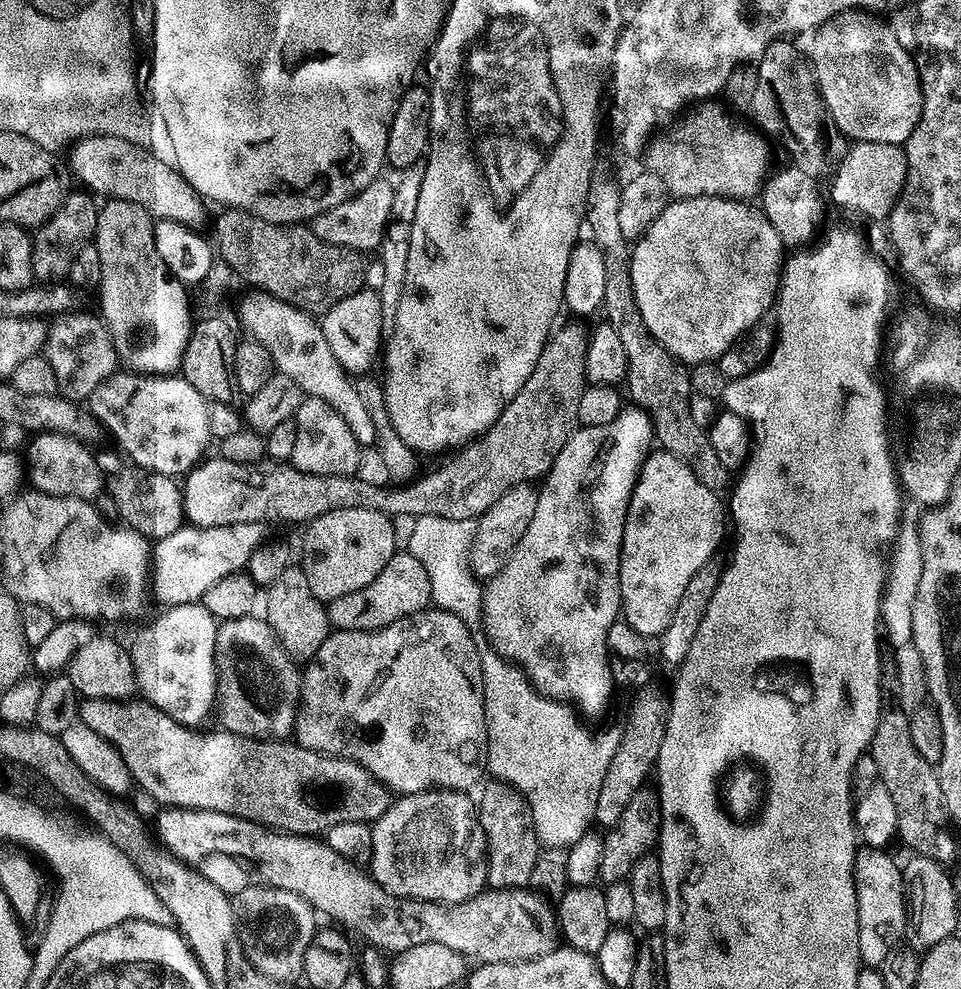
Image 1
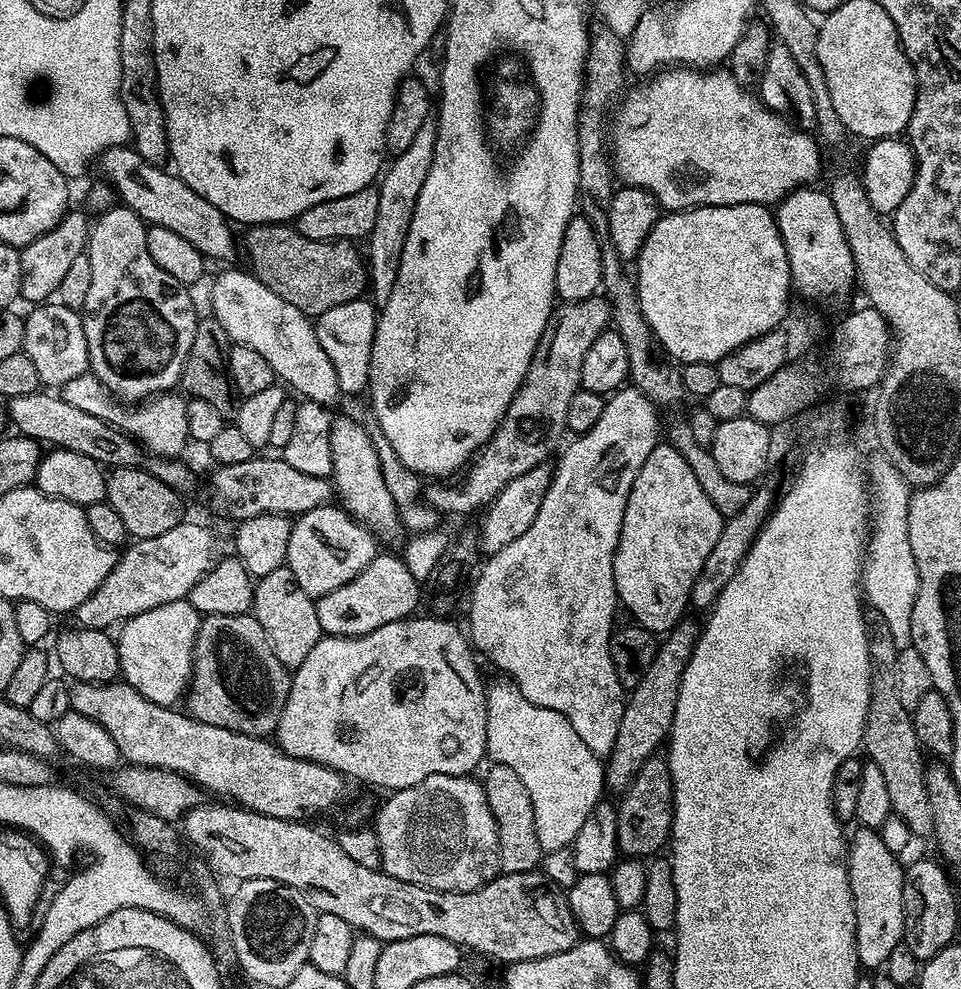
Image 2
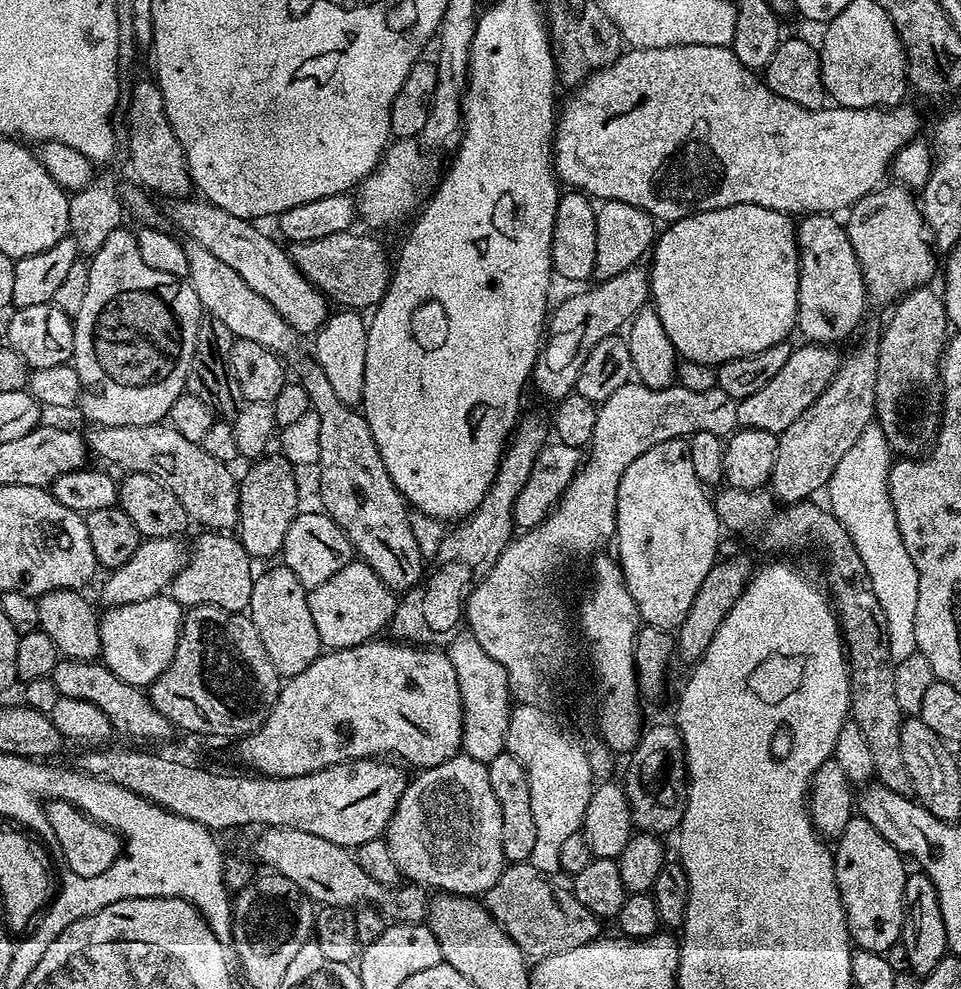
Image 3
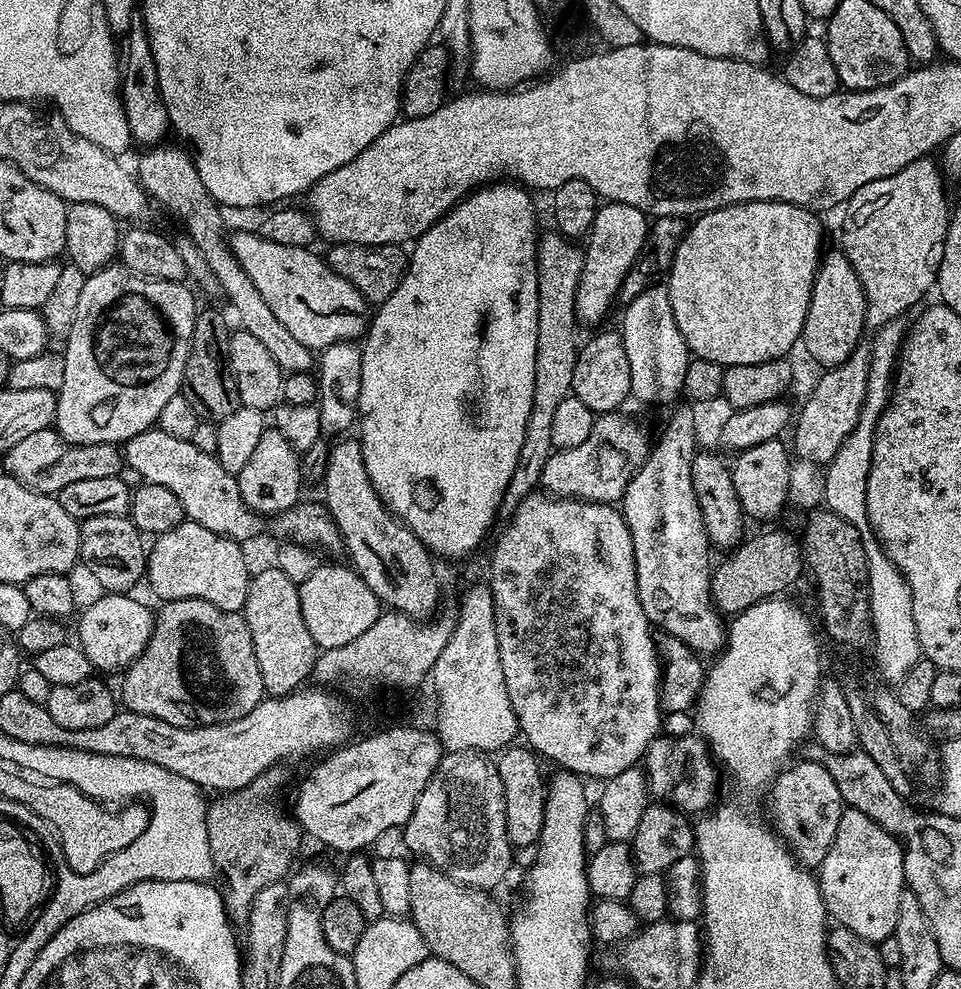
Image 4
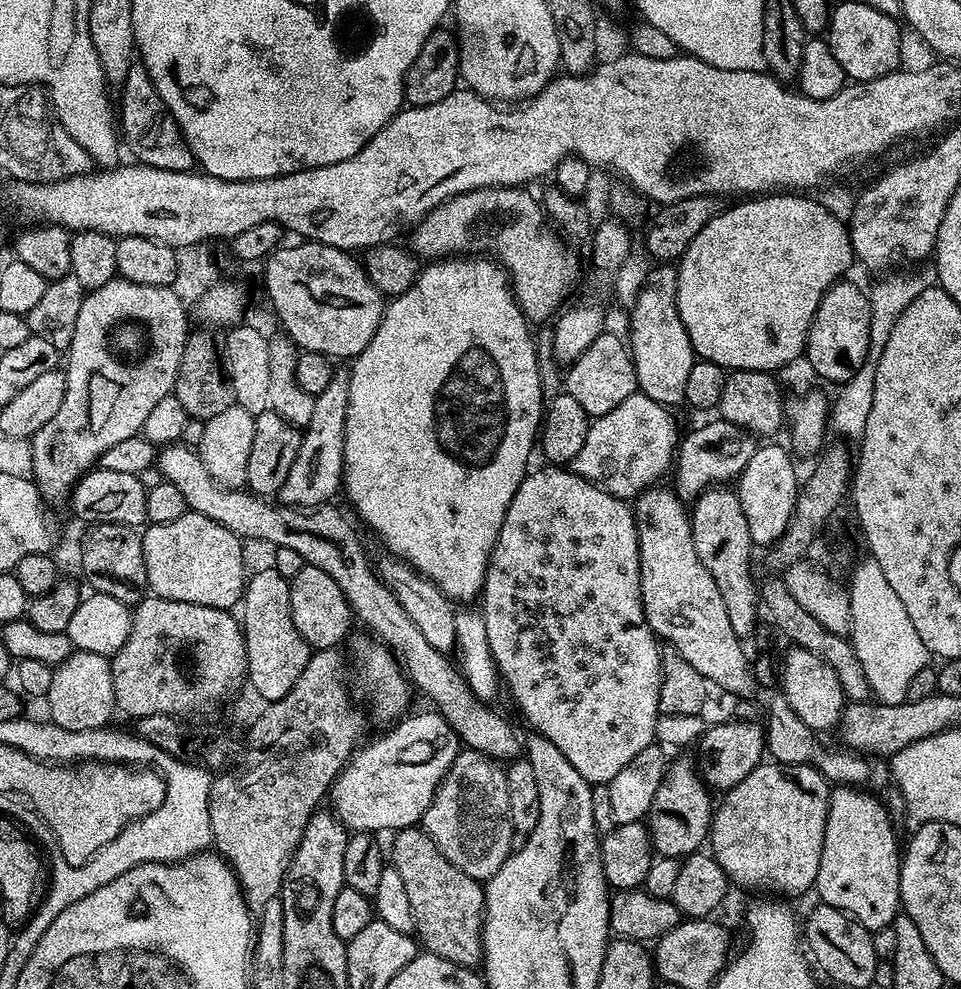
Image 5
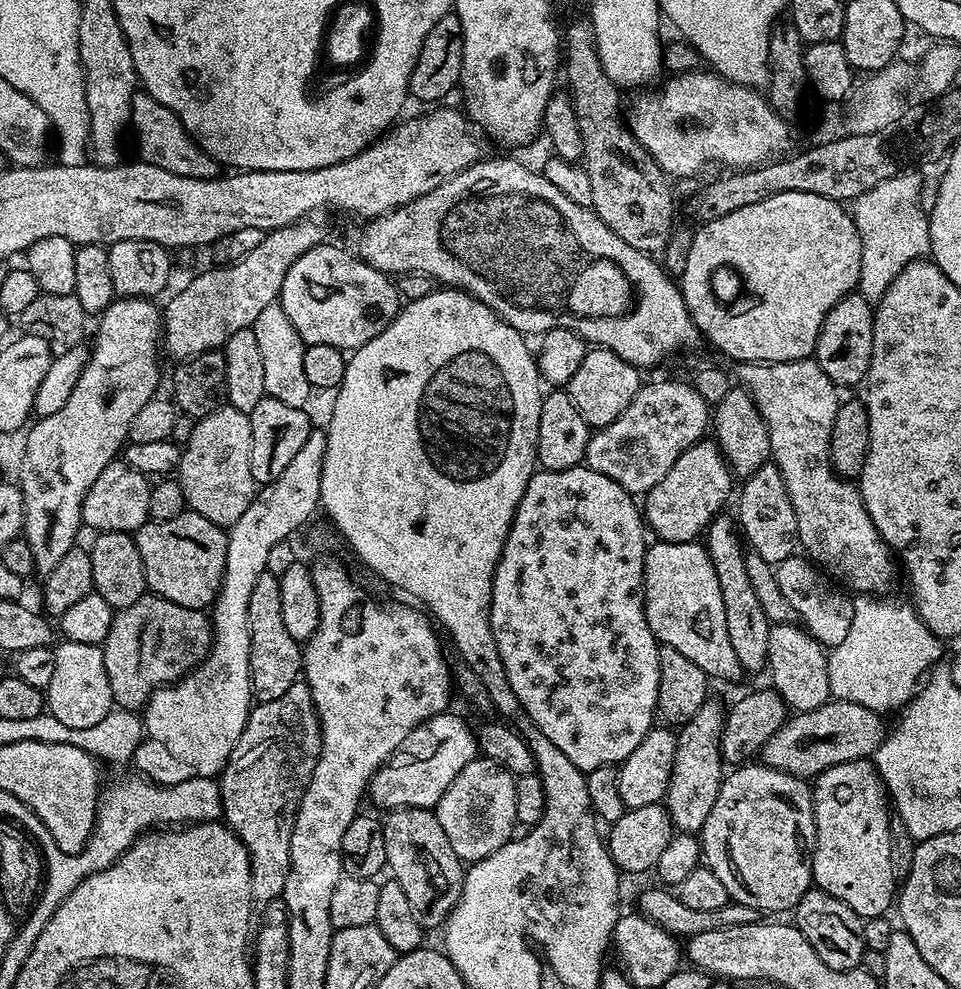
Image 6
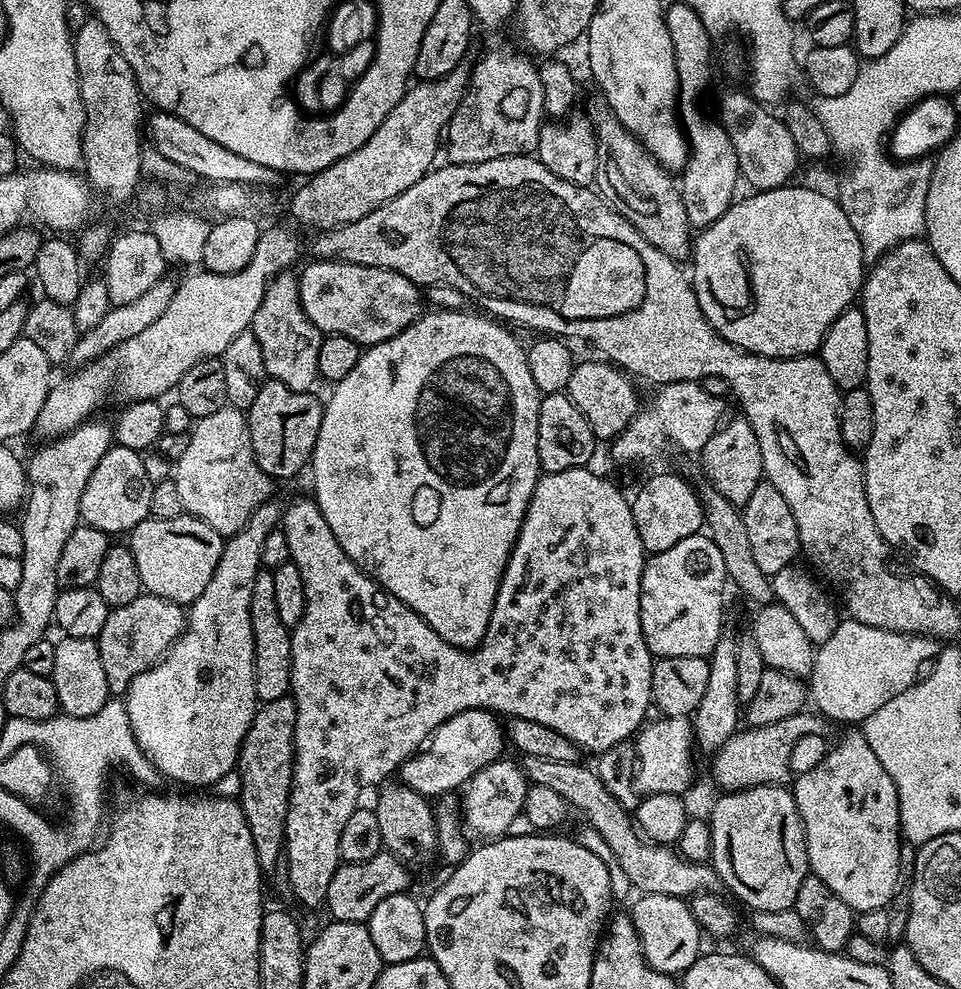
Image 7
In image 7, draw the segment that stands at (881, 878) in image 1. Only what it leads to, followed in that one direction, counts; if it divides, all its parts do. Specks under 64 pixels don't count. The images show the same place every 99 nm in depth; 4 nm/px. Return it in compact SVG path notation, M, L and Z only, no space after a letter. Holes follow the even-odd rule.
M848 730L845 732L848 733L829 750L828 756L822 757L813 768L806 769L800 777L798 777L799 775L795 777L795 780L797 779L796 785L791 785L790 791L792 797L796 800L798 814L804 823L808 867L811 875L822 878L822 882L826 882L826 886L830 886L830 890L834 890L834 894L838 894L838 898L842 898L842 902L846 902L846 906L850 906L853 913L859 914L866 910L874 910L875 908L887 908L892 902L892 895L898 890L898 885L900 884L900 846L902 843L900 799L890 774L886 774L886 770L882 770L882 762L878 762L878 758L874 755L874 750L870 750L870 742L866 742L863 731Z

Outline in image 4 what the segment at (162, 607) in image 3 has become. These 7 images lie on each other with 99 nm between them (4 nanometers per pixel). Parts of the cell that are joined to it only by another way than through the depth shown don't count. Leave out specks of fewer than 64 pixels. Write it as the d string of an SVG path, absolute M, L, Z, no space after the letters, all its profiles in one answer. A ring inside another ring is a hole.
M106 594L92 606L79 613L80 625L76 632L78 643L93 669L100 672L123 673L146 650L154 623L153 609L148 609L132 594Z

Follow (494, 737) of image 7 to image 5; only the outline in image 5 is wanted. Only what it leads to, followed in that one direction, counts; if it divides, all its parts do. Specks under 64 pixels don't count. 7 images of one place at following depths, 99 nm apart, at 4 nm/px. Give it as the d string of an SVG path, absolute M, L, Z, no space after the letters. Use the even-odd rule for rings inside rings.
M435 710L427 711L395 721L385 736L365 743L340 771L330 789L330 808L345 828L381 834L423 821L436 787L462 750L460 738L446 718Z

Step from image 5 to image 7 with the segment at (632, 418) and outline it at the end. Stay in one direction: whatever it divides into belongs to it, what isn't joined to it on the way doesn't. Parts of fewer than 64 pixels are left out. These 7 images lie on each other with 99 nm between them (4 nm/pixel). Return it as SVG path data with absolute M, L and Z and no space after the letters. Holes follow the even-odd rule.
M683 380L663 385L648 409L637 411L635 420L622 430L622 434L611 441L612 456L620 464L631 460L652 460L659 448L664 448L668 440L684 452L699 453L702 446L716 433L725 419L725 401L714 394L706 394L703 383Z

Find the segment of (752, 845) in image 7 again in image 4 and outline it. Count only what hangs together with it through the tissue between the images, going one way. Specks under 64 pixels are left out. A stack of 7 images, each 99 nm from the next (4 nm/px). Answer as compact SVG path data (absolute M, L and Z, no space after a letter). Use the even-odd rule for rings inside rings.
M801 759L799 763L785 767L771 785L767 793L767 819L793 856L805 868L816 870L832 849L834 834L838 834L838 822L846 805L842 794L838 794L838 786L834 786L834 778L830 778L830 770L823 768L816 760Z

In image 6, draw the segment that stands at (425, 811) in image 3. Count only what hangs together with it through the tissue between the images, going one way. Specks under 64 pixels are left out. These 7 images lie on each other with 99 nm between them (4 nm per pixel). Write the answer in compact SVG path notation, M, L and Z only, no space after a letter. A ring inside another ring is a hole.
M477 758L462 766L434 809L438 822L442 822L442 830L446 830L446 838L450 838L450 846L454 846L454 854L458 854L460 861L485 860L505 843L506 837L517 824L515 789L516 777L498 766L498 762Z

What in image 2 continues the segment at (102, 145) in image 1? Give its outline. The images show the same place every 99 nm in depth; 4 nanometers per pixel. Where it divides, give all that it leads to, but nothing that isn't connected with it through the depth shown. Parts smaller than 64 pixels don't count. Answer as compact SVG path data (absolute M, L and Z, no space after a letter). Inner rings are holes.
M131 146L108 148L99 157L98 165L104 171L103 179L112 186L115 195L122 201L123 207L134 210L140 219L149 226L174 230L181 238L186 238L194 250L198 250L209 261L232 260L238 256L238 240L232 237L230 221L223 216L202 194L190 190L186 182L175 171L165 169L159 164L143 160Z

